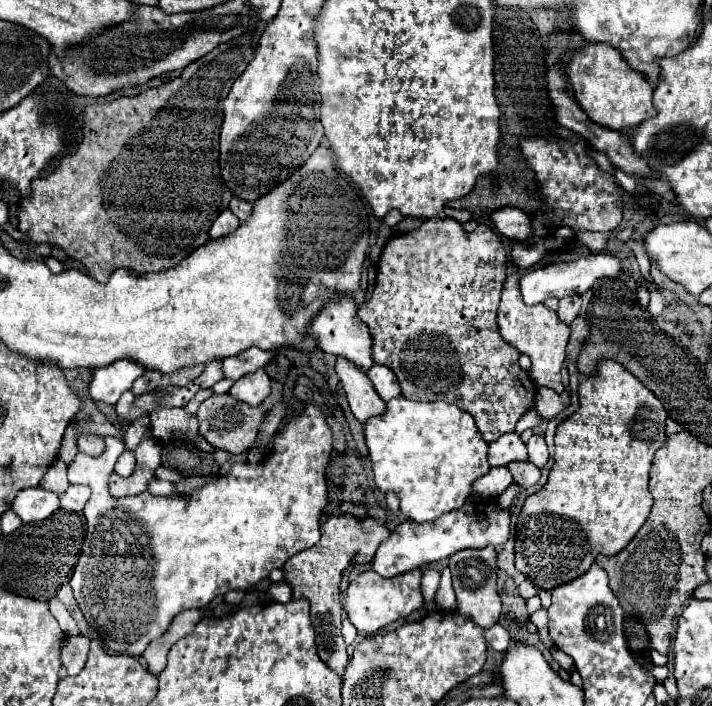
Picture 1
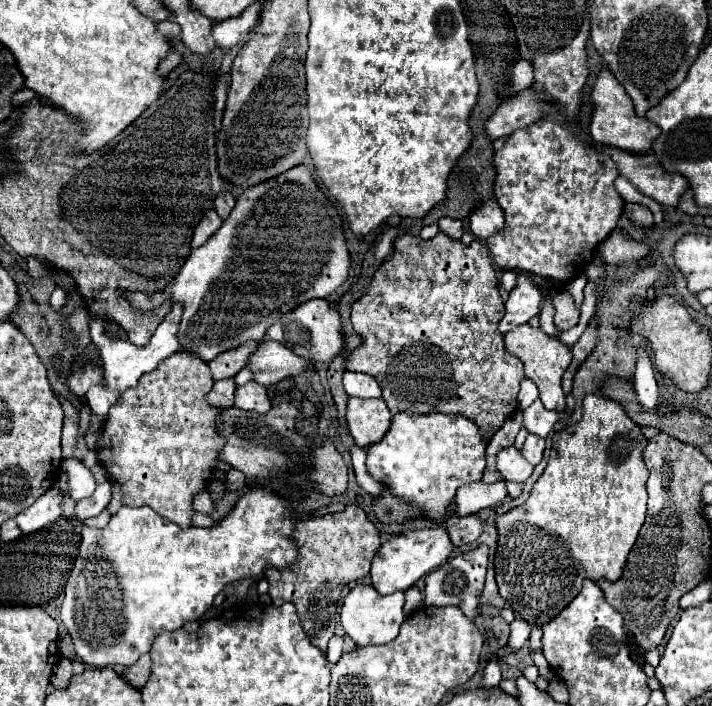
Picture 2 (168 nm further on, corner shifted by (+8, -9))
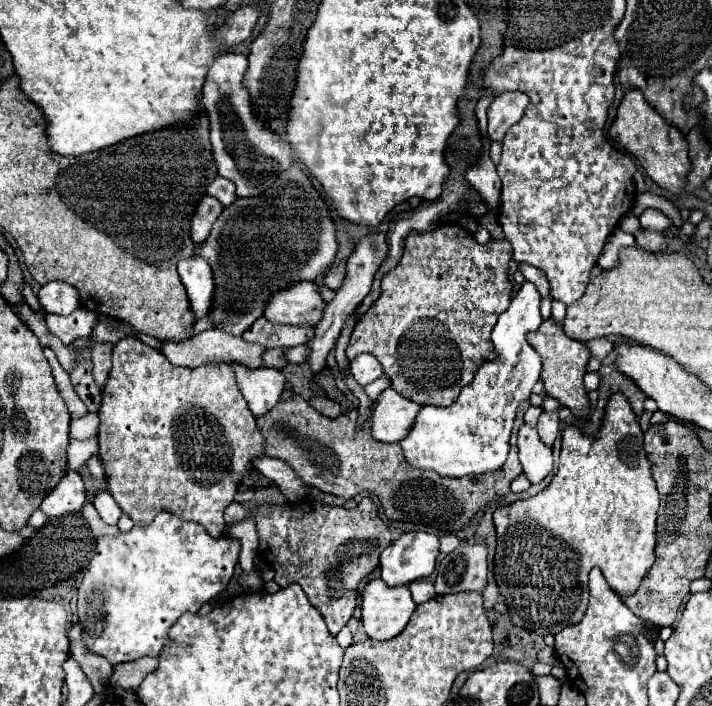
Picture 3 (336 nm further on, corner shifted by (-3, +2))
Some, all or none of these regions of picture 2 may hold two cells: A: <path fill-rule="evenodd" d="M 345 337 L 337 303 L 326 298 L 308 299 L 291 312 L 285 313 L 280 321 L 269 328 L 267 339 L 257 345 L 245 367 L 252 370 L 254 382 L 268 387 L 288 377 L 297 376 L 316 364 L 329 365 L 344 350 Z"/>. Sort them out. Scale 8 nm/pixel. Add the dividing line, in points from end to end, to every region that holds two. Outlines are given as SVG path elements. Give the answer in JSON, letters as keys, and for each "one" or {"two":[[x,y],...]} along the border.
{"A":{"two":[[267,339],[271,338],[279,341],[312,365]]}}

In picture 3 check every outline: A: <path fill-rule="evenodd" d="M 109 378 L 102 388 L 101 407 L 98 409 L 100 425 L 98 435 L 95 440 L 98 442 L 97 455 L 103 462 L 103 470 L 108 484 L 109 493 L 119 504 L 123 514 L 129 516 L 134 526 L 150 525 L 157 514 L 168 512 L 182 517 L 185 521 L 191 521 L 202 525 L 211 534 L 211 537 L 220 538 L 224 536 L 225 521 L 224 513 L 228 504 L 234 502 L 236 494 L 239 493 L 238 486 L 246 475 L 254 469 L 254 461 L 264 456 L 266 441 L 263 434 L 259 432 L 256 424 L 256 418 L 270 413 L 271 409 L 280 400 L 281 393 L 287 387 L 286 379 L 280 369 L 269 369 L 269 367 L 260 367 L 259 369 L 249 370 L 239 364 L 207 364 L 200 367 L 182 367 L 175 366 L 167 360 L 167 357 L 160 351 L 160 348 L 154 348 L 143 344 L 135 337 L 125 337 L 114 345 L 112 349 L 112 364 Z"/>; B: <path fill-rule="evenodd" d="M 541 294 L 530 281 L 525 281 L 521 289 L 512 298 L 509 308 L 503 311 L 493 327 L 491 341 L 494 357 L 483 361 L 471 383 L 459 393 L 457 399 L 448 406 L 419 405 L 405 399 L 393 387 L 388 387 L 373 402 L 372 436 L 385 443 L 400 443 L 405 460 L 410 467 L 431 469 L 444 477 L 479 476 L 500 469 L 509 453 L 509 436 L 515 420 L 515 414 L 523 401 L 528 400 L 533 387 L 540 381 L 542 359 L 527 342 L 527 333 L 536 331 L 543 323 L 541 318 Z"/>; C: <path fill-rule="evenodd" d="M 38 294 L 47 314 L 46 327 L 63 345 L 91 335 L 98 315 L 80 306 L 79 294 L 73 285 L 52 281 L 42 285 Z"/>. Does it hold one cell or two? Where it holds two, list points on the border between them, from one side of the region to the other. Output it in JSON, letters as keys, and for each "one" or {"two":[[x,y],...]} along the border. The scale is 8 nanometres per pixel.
{"A":{"two":[[230,365],[238,389],[255,418]]},"B":{"two":[[421,405],[414,423],[400,442]]},"C":{"two":[[80,306],[77,306],[68,314],[49,313],[47,315]]}}

